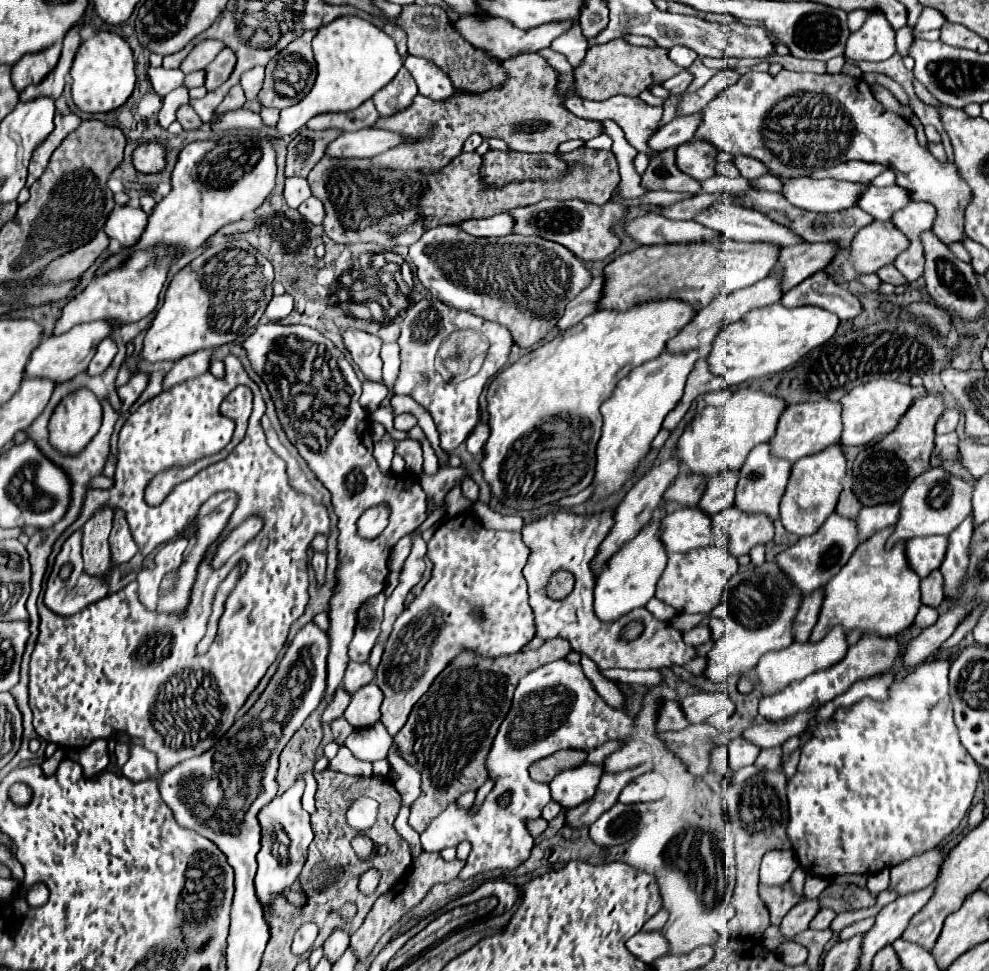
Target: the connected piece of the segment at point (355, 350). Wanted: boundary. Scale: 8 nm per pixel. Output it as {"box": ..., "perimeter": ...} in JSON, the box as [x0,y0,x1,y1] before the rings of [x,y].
{"box":[344,330,382,382],"perimeter":[[[346,330],[344,344],[350,350],[358,368],[364,372],[364,376],[372,382],[382,382],[382,340],[362,330]]]}

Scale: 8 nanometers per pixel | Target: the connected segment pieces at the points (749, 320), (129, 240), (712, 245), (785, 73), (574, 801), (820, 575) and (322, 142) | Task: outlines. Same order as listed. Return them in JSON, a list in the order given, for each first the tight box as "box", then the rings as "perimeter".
[{"box":[708,304,840,386],"perimeter":[[[770,304],[768,308],[754,308],[742,320],[724,326],[716,336],[712,352],[708,356],[710,370],[712,374],[726,378],[728,386],[766,378],[770,374],[782,372],[812,348],[828,342],[834,336],[838,324],[840,320],[836,314],[816,306],[784,308],[782,304]]]},{"box":[104,206,148,248],"perimeter":[[[114,206],[104,224],[104,232],[108,234],[108,238],[118,240],[124,248],[130,248],[140,240],[146,228],[146,218],[148,216],[140,206]]]},{"box":[598,240,780,312],"perimeter":[[[734,240],[640,246],[634,252],[618,256],[604,268],[604,292],[598,310],[626,310],[646,302],[674,298],[684,300],[698,312],[722,290],[734,292],[766,278],[776,264],[778,252],[780,250],[772,244],[746,244]]]},{"box":[694,70,970,242],"perimeter":[[[782,70],[778,72],[776,76],[770,76],[768,72],[746,72],[740,76],[740,80],[734,84],[734,86],[728,86],[726,90],[722,90],[704,110],[702,110],[702,126],[700,130],[696,132],[694,138],[704,138],[708,142],[712,142],[718,150],[722,152],[728,152],[728,154],[734,154],[734,156],[750,156],[750,158],[756,158],[760,160],[762,164],[766,164],[766,168],[776,174],[776,176],[810,176],[814,170],[818,168],[830,168],[830,166],[836,166],[836,164],[842,164],[842,162],[850,162],[850,160],[864,160],[864,162],[878,162],[878,164],[888,164],[890,168],[894,168],[896,172],[900,172],[900,176],[896,176],[896,184],[908,188],[912,192],[912,200],[924,200],[924,202],[930,202],[936,206],[936,212],[938,212],[938,218],[936,218],[936,224],[932,226],[934,234],[944,242],[960,242],[964,238],[964,208],[970,200],[970,188],[968,184],[958,176],[958,170],[952,162],[938,162],[928,150],[922,150],[922,146],[918,144],[916,140],[916,130],[914,126],[904,120],[902,116],[894,114],[894,112],[888,112],[872,94],[872,88],[862,80],[862,78],[850,78],[850,76],[844,76],[844,74],[800,74],[800,72],[790,72],[790,70]]]},{"box":[550,764,602,808],"perimeter":[[[582,764],[578,768],[564,770],[550,782],[552,800],[558,802],[562,808],[574,808],[586,802],[596,792],[600,776],[602,766],[592,764]]]},{"box":[776,514,858,596],"perimeter":[[[832,514],[816,534],[802,536],[794,546],[780,552],[776,556],[776,562],[780,570],[788,576],[788,580],[798,588],[798,592],[802,596],[808,596],[814,590],[828,584],[842,570],[842,566],[848,562],[856,546],[858,546],[858,532],[854,520],[846,520],[838,514]]]},{"box":[286,126,340,178],"perimeter":[[[308,126],[300,128],[292,142],[288,144],[288,158],[286,158],[286,176],[300,176],[306,178],[308,172],[316,166],[316,162],[324,156],[326,144],[340,136],[340,132],[332,130],[310,130]]]}]

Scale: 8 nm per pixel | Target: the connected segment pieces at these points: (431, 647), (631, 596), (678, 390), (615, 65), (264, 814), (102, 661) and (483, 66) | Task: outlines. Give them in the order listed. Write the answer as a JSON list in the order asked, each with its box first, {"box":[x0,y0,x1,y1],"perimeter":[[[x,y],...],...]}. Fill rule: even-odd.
[{"box":[376,512,536,736],"perimeter":[[[472,512],[458,514],[440,524],[432,540],[428,542],[428,558],[434,562],[432,578],[424,586],[422,594],[416,596],[412,604],[398,616],[394,630],[384,646],[382,662],[376,670],[376,684],[384,692],[380,720],[390,736],[394,736],[406,724],[412,706],[462,648],[472,648],[480,656],[502,656],[522,650],[536,636],[534,612],[528,604],[528,588],[522,576],[522,568],[528,560],[528,554],[530,550],[522,542],[520,532],[486,530],[482,524],[478,524],[478,518]],[[474,608],[482,610],[482,622],[472,618],[470,612]]]},{"box":[594,508,666,622],"perimeter":[[[656,508],[648,526],[640,530],[640,534],[628,542],[604,568],[602,576],[594,588],[594,612],[602,622],[616,622],[620,616],[632,612],[634,608],[646,606],[650,598],[654,598],[656,582],[666,568],[666,550],[658,538],[658,522],[664,516],[662,508]]]},{"box":[588,352,698,502],"perimeter":[[[662,352],[658,358],[638,366],[626,378],[622,378],[616,386],[616,392],[600,406],[604,416],[602,436],[598,440],[598,460],[596,460],[596,476],[592,480],[592,496],[588,502],[602,502],[622,490],[622,486],[632,478],[640,462],[650,452],[650,444],[662,428],[666,414],[676,406],[682,398],[684,384],[688,374],[698,360],[698,352],[670,354]]]},{"box":[574,40,682,100],"perimeter":[[[612,40],[608,44],[598,44],[596,48],[590,48],[584,62],[574,70],[578,92],[592,100],[606,100],[616,94],[638,97],[648,86],[664,84],[664,80],[676,76],[678,72],[682,72],[682,68],[666,56],[664,48],[634,46],[626,40]]]},{"box":[256,776,314,904],"perimeter":[[[298,776],[296,782],[280,796],[276,796],[272,802],[268,802],[260,810],[260,828],[262,828],[262,848],[258,852],[258,872],[256,872],[256,894],[262,904],[270,904],[274,894],[282,894],[286,886],[290,886],[308,856],[308,846],[314,838],[312,826],[310,826],[310,814],[302,808],[302,794],[304,794],[304,778]]]},{"box":[30,356,328,770],"perimeter":[[[228,356],[224,360],[226,364],[226,378],[218,380],[212,374],[198,376],[194,380],[188,380],[184,384],[176,384],[176,388],[168,388],[142,404],[136,412],[128,416],[124,422],[120,436],[118,436],[118,466],[114,480],[116,484],[110,490],[88,490],[84,508],[78,516],[78,520],[58,538],[54,544],[54,552],[50,556],[50,564],[54,556],[60,552],[64,540],[80,530],[84,526],[84,520],[96,512],[96,508],[112,508],[112,510],[124,510],[126,520],[130,524],[130,532],[138,544],[139,552],[148,556],[164,544],[170,538],[176,538],[182,534],[198,516],[200,506],[216,492],[220,490],[234,490],[239,497],[236,510],[234,510],[228,526],[222,533],[222,538],[227,536],[248,516],[254,514],[270,514],[270,518],[264,518],[264,528],[256,538],[252,538],[246,546],[238,550],[238,556],[232,556],[218,569],[211,567],[211,559],[220,541],[213,544],[206,553],[198,570],[204,568],[204,576],[198,576],[196,588],[192,590],[192,602],[184,616],[170,616],[162,612],[150,612],[142,606],[136,594],[136,581],[130,582],[126,588],[90,604],[82,612],[74,616],[58,616],[52,610],[48,610],[38,600],[38,612],[40,612],[40,634],[36,640],[36,650],[32,652],[30,660],[30,708],[36,708],[34,712],[34,728],[42,740],[56,742],[62,748],[84,748],[84,744],[90,744],[96,738],[110,740],[116,730],[128,732],[132,738],[140,738],[146,748],[154,748],[158,754],[158,766],[160,770],[168,770],[170,766],[178,764],[180,760],[192,758],[202,754],[204,750],[212,748],[218,738],[224,736],[224,732],[234,724],[234,714],[240,710],[240,706],[246,702],[248,694],[256,688],[260,678],[266,674],[268,666],[276,660],[278,652],[284,648],[290,626],[294,620],[300,618],[304,612],[304,606],[308,604],[308,572],[306,572],[306,550],[316,532],[328,534],[328,510],[324,504],[314,504],[314,500],[306,494],[296,492],[288,484],[286,476],[286,464],[280,460],[272,448],[266,444],[264,430],[260,426],[260,418],[266,410],[262,394],[258,384],[246,374],[240,360],[236,356]],[[246,384],[250,386],[254,394],[254,412],[250,418],[248,434],[244,440],[234,448],[230,458],[224,458],[202,472],[198,472],[194,478],[178,484],[162,504],[150,506],[144,500],[144,490],[148,482],[158,474],[174,466],[188,466],[204,456],[210,456],[224,448],[234,433],[235,423],[230,418],[220,414],[222,400],[238,386]],[[246,560],[248,568],[238,580],[234,590],[228,596],[218,626],[218,636],[204,654],[196,654],[196,644],[204,636],[210,612],[212,612],[212,600],[216,594],[218,584],[232,572],[232,568]],[[184,668],[204,668],[204,672],[184,672]],[[96,724],[102,726],[100,732],[96,732]]]},{"box":[392,4,508,94],"perimeter":[[[418,4],[404,6],[402,12],[400,12],[400,16],[398,16],[398,20],[392,20],[392,22],[398,22],[400,28],[404,28],[404,32],[408,34],[408,52],[410,52],[412,56],[428,58],[428,60],[432,60],[436,66],[440,66],[442,72],[446,72],[448,78],[452,80],[454,88],[460,88],[462,92],[470,92],[470,94],[480,94],[480,92],[488,92],[488,88],[502,88],[502,84],[508,80],[508,72],[504,70],[502,64],[496,64],[496,60],[488,60],[488,56],[484,56],[484,52],[480,52],[480,48],[472,48],[472,44],[468,44],[468,42],[460,36],[460,32],[454,30],[454,24],[450,22],[446,8],[442,8],[442,6],[418,6]],[[426,12],[430,12],[430,14],[434,14],[434,16],[440,18],[440,30],[438,30],[438,32],[426,32],[426,30],[422,30],[422,28],[414,22],[414,16],[426,14]]]}]

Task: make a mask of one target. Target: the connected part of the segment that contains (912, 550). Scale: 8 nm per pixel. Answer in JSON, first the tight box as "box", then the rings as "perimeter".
{"box":[906,536,948,576],"perimeter":[[[928,536],[912,538],[906,542],[906,560],[910,568],[920,576],[928,576],[932,570],[940,568],[948,546],[948,536]]]}

